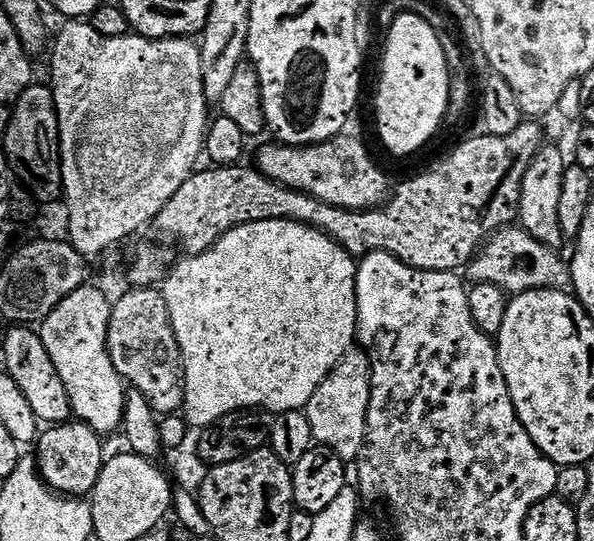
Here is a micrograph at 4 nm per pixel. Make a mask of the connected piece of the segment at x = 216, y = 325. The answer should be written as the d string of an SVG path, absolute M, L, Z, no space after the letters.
M259 221L258 223L246 223L240 225L236 229L231 229L226 235L222 235L216 242L213 243L211 249L207 249L205 253L198 253L189 256L187 259L181 260L179 264L172 269L171 273L167 276L166 280L162 284L162 292L166 299L166 306L169 307L170 321L174 327L174 334L177 335L177 341L181 347L181 355L184 359L184 406L183 412L186 414L186 420L193 430L203 431L210 425L215 425L218 419L222 419L226 415L231 413L238 413L241 411L256 411L263 407L265 410L272 411L280 405L283 411L294 412L296 410L303 410L306 405L310 403L311 397L322 382L330 375L331 371L350 349L353 348L354 342L357 340L356 336L356 267L357 262L352 258L349 253L338 244L333 241L331 237L327 237L322 231L317 229L311 229L308 225L303 225L297 221Z

